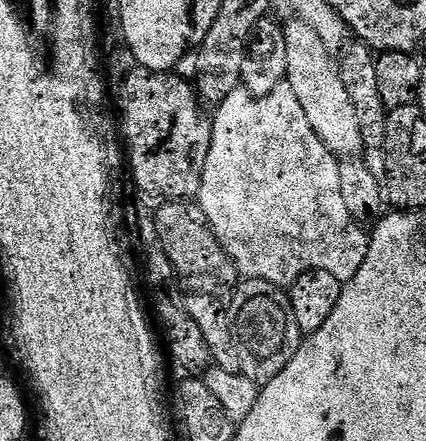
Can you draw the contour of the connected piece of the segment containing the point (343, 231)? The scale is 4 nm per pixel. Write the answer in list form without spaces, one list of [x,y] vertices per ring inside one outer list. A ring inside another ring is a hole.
[[[283,82],[272,93],[265,96],[253,95],[244,86],[235,88],[215,109],[215,112],[216,116],[211,117],[212,142],[210,154],[206,158],[206,170],[200,187],[198,203],[210,222],[212,232],[220,239],[220,245],[227,250],[229,258],[235,262],[237,273],[249,280],[265,280],[281,286],[296,284],[298,278],[302,278],[302,274],[306,274],[310,270],[330,270],[330,274],[334,274],[334,278],[338,278],[342,282],[353,280],[358,274],[358,270],[362,270],[362,266],[366,262],[370,236],[346,208],[346,199],[342,196],[341,161],[336,153],[331,152],[322,142],[322,138],[310,124],[310,118],[306,118],[306,110],[302,110],[302,102],[298,102],[298,94],[294,94],[292,85]]]

